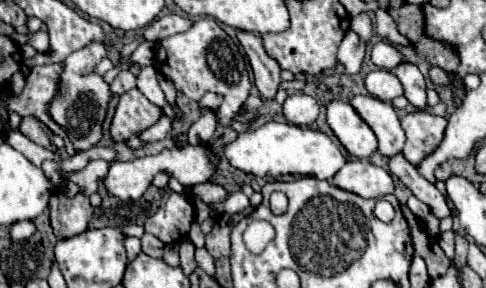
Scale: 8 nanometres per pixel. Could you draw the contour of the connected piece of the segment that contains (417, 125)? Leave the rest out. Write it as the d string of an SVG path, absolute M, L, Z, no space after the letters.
M426 111L408 113L402 119L402 129L406 133L402 153L412 165L418 165L424 157L435 151L436 145L444 137L446 123L446 117L436 117Z

